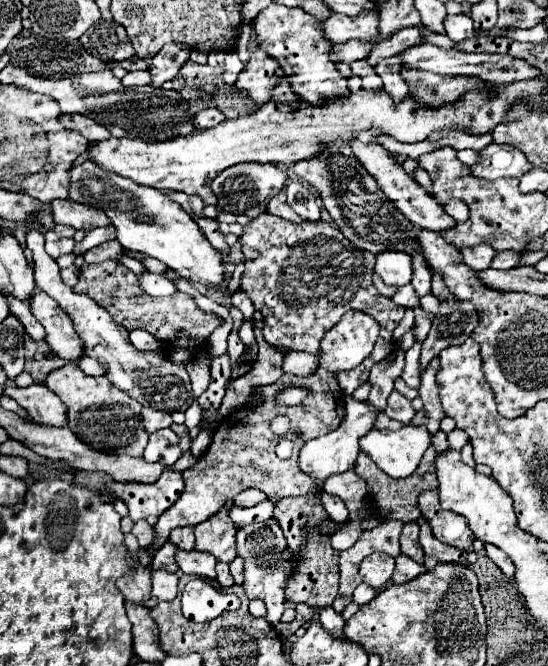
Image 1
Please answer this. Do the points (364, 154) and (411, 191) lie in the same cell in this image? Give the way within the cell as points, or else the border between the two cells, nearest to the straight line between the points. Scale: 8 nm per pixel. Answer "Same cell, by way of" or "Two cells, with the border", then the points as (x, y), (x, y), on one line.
Same cell, by way of (412, 190)

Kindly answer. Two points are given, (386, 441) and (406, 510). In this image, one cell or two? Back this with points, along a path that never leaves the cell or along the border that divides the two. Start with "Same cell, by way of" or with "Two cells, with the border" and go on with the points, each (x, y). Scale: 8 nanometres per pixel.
Two cells, with the border (372, 462), (375, 463), (375, 466), (379, 467), (379, 470), (383, 471), (383, 474), (389, 475), (391, 478), (409, 478), (415, 471)

